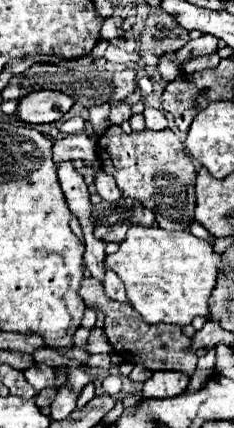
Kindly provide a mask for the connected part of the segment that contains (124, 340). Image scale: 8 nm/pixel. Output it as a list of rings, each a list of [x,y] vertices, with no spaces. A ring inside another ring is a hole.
[[[94,277],[82,279],[78,293],[88,307],[96,307],[98,311],[104,313],[104,333],[108,335],[114,353],[118,353],[124,361],[132,365],[144,365],[150,371],[182,371],[186,375],[194,373],[198,357],[188,349],[190,339],[182,333],[178,325],[148,325],[138,315],[138,311],[134,311],[134,307],[130,307],[128,303],[114,303],[110,297],[106,297],[102,283]]]

